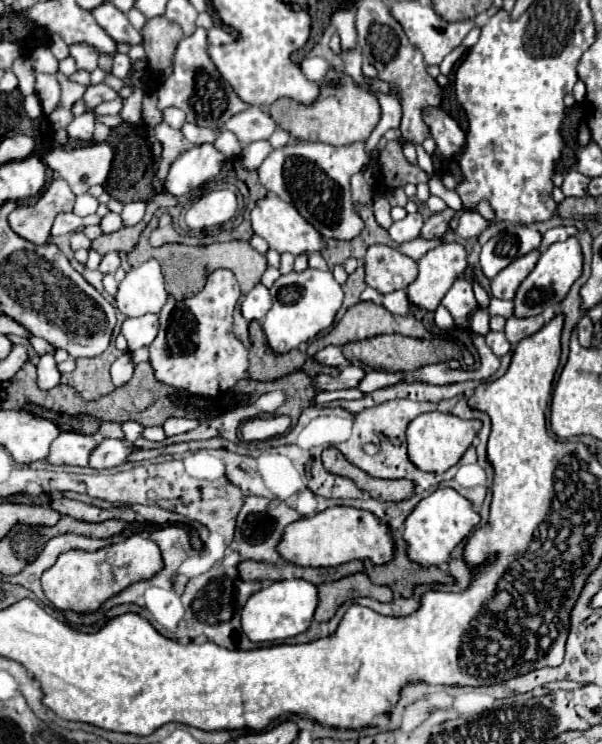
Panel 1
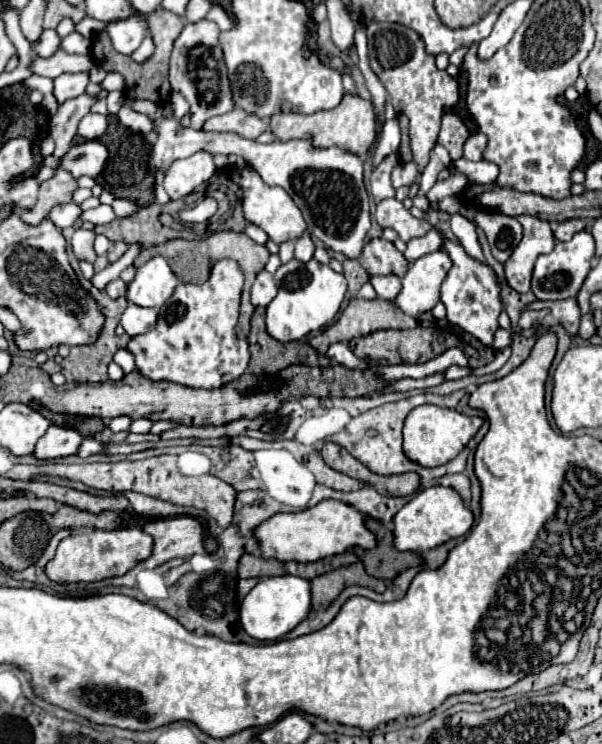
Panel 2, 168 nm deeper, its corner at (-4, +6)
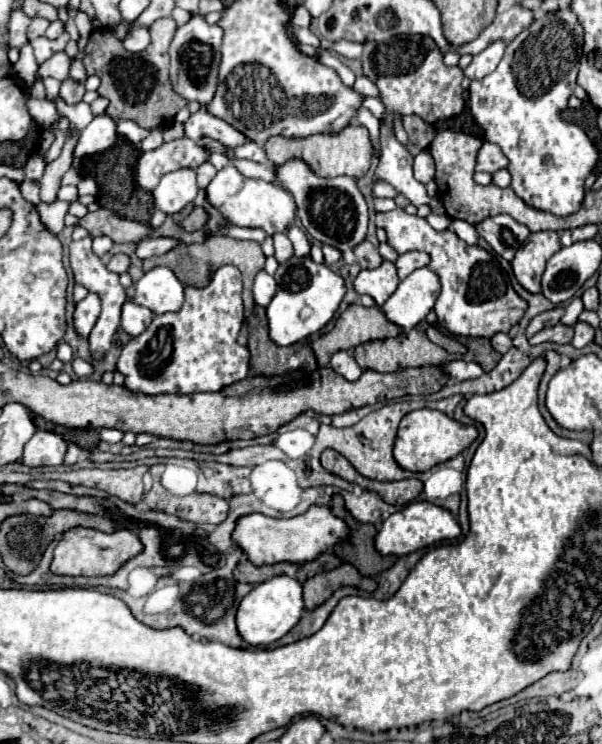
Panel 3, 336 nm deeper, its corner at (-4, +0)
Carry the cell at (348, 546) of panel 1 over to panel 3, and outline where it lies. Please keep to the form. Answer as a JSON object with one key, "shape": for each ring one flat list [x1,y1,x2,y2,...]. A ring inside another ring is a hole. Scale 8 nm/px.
{"shape":[[313,505,307,513,297,515,293,519,273,519,263,513,253,513,237,519,237,527,233,531,233,541,247,553,253,565,273,565,281,561,289,563,307,563,315,561,319,555,327,553,337,543,349,539,349,527,343,519,335,517,329,507]]}

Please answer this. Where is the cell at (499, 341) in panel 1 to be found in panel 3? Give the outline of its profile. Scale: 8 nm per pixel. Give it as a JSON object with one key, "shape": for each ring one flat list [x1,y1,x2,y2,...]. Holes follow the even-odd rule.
{"shape":[[497,333,493,339,491,339,491,345,495,351,499,353,507,353,509,347,511,347,511,337,505,335,505,333]]}

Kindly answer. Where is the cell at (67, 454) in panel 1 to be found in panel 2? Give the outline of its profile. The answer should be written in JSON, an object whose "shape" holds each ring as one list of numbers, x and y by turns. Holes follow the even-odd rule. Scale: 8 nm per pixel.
{"shape":[[51,425,47,433,37,441,33,455,37,459,57,459,75,455,83,437,75,429,65,429,59,425]]}

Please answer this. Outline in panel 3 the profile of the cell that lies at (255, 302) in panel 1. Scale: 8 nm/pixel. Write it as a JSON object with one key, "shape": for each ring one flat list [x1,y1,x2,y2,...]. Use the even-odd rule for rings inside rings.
{"shape":[[259,271,255,277,255,285,253,285,253,295,255,295,255,303,261,307,267,307,269,301,273,299,277,291,277,283,271,275,267,275,265,271]]}

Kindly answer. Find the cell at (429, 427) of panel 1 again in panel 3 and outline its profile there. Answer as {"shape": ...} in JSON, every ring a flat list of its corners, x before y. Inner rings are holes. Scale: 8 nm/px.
{"shape":[[417,409,417,411,407,413,401,419,393,455,395,455,395,461,399,463,399,467,403,467,407,471,429,471,435,465,459,455,475,439,477,439,477,429,473,425,463,425,463,423,455,421,453,417,449,417,441,411,435,411,435,409]]}

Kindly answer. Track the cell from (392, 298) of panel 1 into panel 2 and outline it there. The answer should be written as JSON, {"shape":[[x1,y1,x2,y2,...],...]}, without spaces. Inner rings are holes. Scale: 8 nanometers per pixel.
{"shape":[[371,275,369,283,375,287,379,299,393,301,401,291,401,279,397,275]]}

